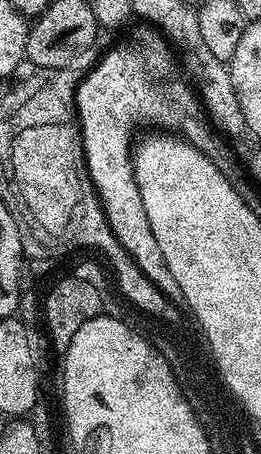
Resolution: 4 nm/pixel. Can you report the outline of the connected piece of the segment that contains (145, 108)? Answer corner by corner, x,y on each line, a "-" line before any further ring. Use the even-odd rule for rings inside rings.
150,25
140,26
140,31
132,37
128,43
123,43
120,47
115,47
87,76
80,78
77,83
77,90
75,92
74,104
79,113
79,127
83,131
83,152
87,158
87,171
91,175
91,184
95,187
95,194
99,196
99,204
103,206
103,216
107,218
109,229
117,237
119,244
125,249
125,253
129,253
129,257
133,257
133,261
137,265
137,269
141,269
141,273
145,273
145,277
149,277
149,281
153,281
153,285
157,285
157,289
161,289
161,293
173,305
180,302
181,296
179,293
179,286
177,281
173,278
173,273
169,273
169,265
165,265
165,257
161,257
161,249
157,246
157,237
153,237
153,229
149,229
149,221
145,217
145,205
141,205
141,193
137,189
137,181
135,180
135,165
133,162
133,142
131,143
131,126
134,123
148,123
149,126
155,127
151,129
166,129
168,132
174,133
178,138
186,139
201,153
205,153
205,157
209,157
213,161
213,165
217,165
217,169
222,175
226,177
230,183
234,179
239,179
239,171
235,171
235,164
231,163
231,157
235,151
229,146
228,140
216,131
215,126
207,118
207,112
203,110
203,103
199,100
199,93
195,90
192,80
185,74
176,52
173,50
170,43
160,31
155,30

